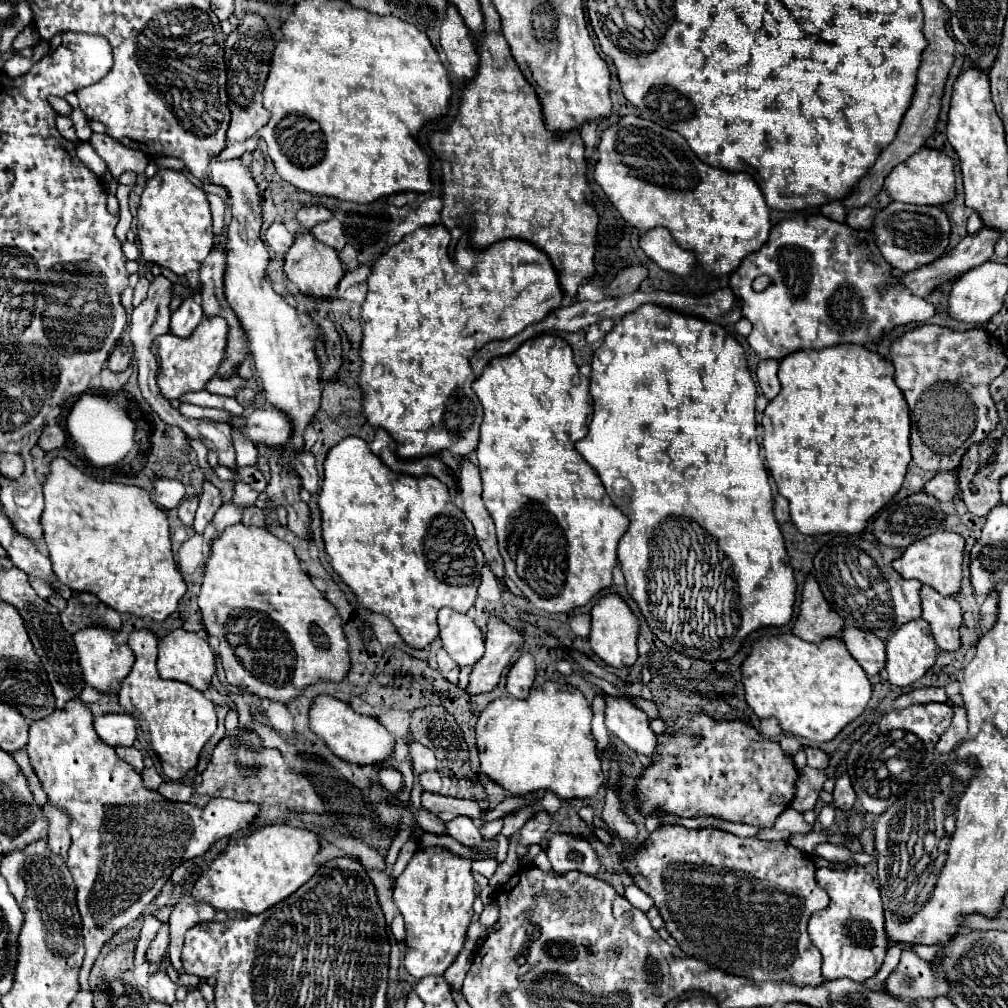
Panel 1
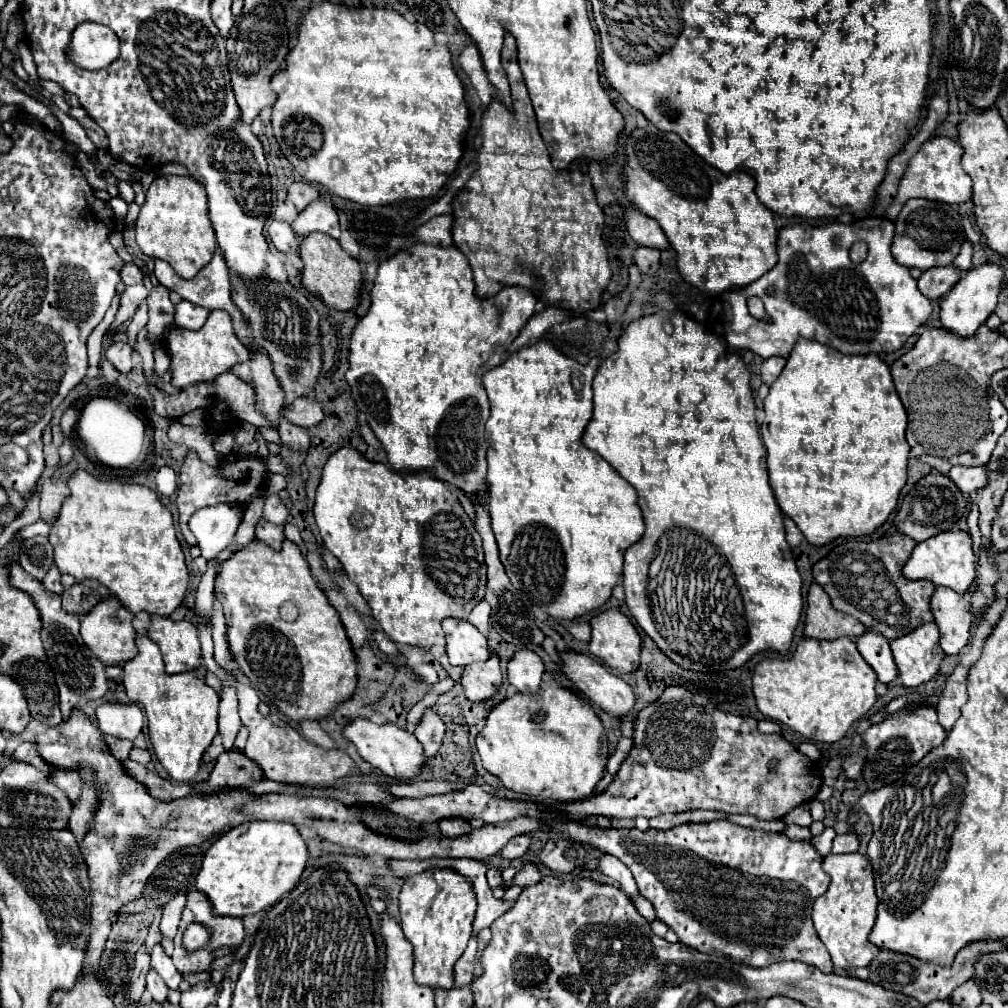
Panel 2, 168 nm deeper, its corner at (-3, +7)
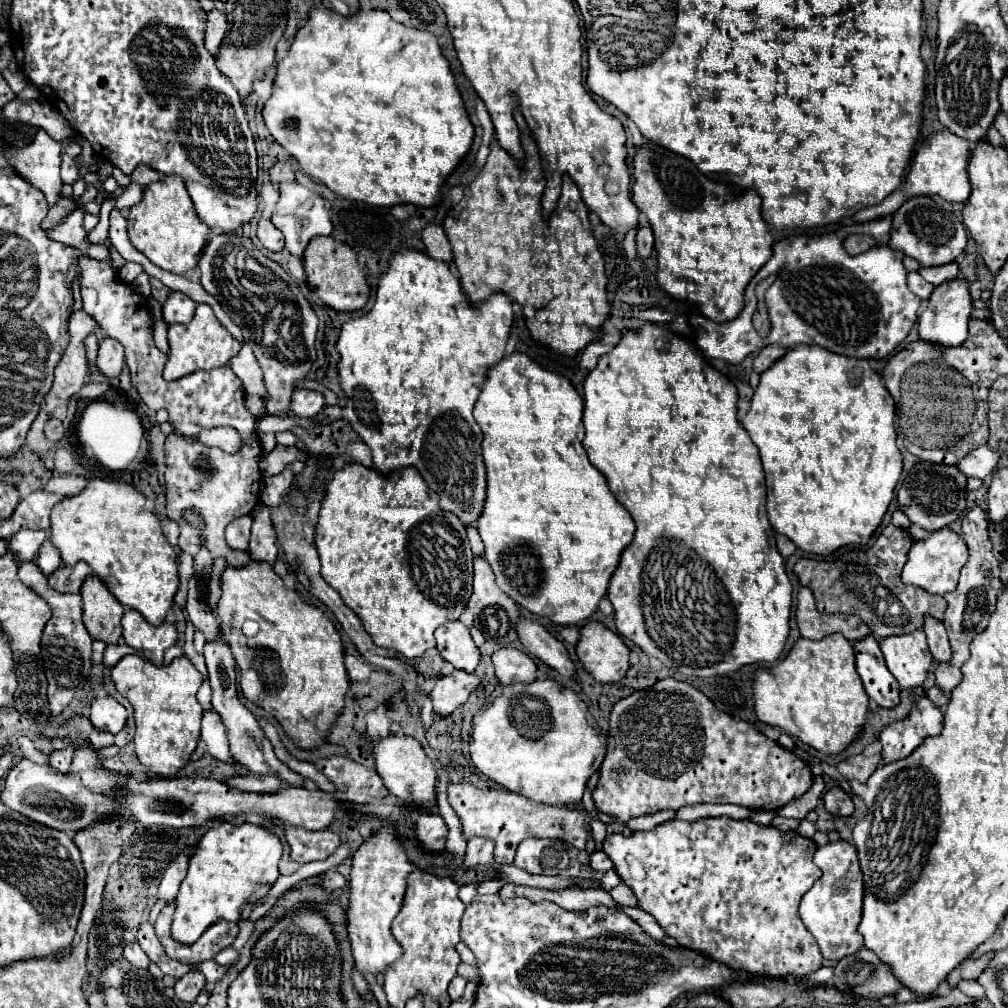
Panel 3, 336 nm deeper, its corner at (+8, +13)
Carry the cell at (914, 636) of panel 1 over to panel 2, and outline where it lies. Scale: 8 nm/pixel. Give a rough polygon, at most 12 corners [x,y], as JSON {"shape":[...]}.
{"shape":[[935,623],[891,641],[907,689],[931,681],[945,657]]}

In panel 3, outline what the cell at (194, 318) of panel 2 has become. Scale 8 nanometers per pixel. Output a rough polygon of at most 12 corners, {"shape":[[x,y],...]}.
{"shape":[[172,291],[162,307],[164,321],[190,323],[196,303]]}

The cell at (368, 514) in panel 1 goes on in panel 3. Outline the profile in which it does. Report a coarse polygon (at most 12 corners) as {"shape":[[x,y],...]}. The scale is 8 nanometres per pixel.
{"shape":[[414,467],[324,485],[322,575],[408,659],[472,595],[456,515]]}

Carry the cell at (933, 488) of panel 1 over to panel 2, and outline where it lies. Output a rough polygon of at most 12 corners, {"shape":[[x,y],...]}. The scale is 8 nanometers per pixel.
{"shape":[[953,467],[949,477],[965,497],[987,485],[985,467]]}

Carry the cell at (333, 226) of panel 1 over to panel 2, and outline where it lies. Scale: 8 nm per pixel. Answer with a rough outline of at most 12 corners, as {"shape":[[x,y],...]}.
{"shape":[[317,199],[291,223],[293,233],[315,231],[339,239],[339,217],[333,205]]}

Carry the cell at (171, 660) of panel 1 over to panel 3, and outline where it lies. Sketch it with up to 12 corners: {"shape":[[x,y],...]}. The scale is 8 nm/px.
{"shape":[[138,611],[124,613],[124,639],[154,665],[178,641],[174,623],[150,625]]}

